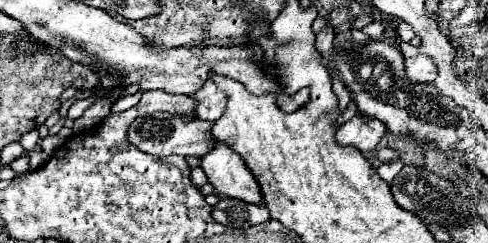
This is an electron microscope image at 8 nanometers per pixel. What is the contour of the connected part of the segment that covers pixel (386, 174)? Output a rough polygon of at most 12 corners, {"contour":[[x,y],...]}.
{"contour":[[402,159],[382,163],[378,175],[390,183],[404,167]]}

